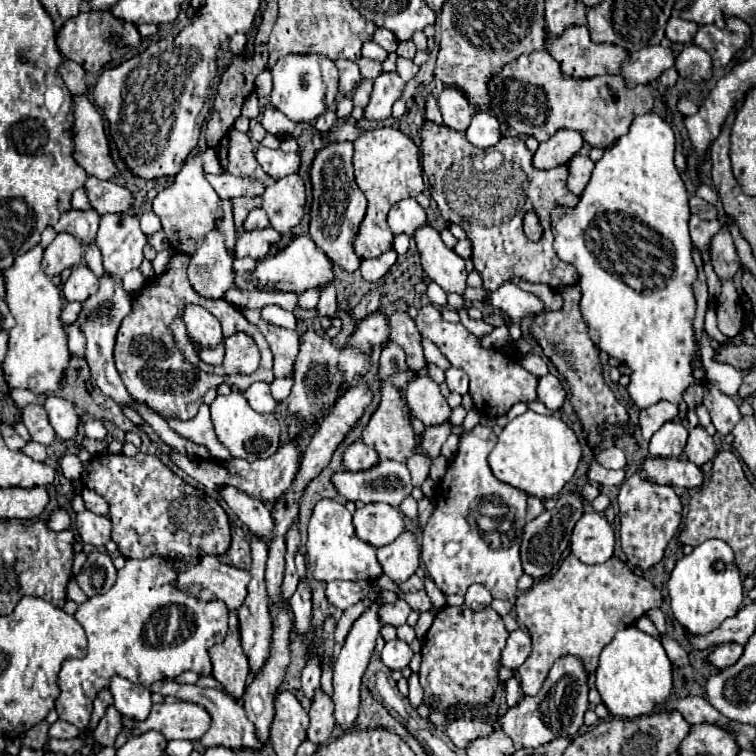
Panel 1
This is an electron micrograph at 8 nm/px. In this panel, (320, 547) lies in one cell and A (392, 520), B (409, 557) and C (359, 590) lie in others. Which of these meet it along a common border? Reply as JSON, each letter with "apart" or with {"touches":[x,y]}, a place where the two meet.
{"A":{"touches":[359,537]},"B":{"touches":[379,562]},"C":{"touches":[348,580]}}

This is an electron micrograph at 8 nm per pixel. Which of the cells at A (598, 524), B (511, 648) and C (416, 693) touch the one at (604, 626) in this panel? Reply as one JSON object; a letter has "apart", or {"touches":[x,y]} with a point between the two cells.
{"A":{"touches":[588,563]},"B":{"touches":[531,648]},"C":"apart"}

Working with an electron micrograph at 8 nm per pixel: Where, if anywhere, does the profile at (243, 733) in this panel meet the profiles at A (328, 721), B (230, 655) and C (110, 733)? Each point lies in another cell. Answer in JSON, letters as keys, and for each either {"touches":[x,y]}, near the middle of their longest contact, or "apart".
{"A":"apart","B":{"touches":[232,696]},"C":"apart"}

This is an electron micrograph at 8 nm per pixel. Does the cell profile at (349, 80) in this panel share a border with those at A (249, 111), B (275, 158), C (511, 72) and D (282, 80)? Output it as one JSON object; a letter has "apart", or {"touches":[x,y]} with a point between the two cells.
{"A":"apart","B":"apart","C":"apart","D":{"touches":[338,77]}}

